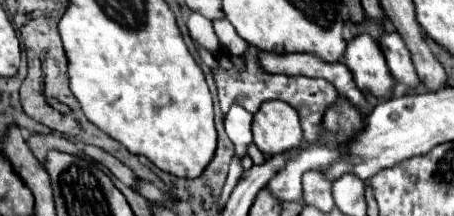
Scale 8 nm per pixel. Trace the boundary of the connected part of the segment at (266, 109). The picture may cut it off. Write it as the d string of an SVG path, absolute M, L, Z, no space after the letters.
M266 101L254 115L254 143L264 155L298 149L304 143L300 119L294 107L282 101Z

